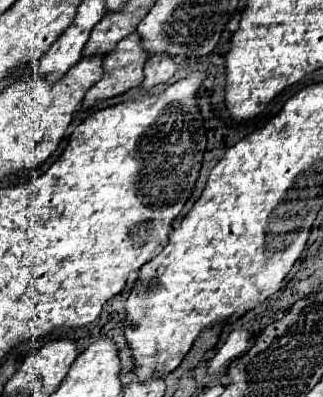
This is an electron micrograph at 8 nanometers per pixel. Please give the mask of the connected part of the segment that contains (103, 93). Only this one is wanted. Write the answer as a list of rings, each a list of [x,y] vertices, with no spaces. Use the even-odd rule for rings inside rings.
[[[130,32],[120,40],[104,58],[104,76],[86,92],[82,100],[82,110],[94,106],[96,100],[118,96],[128,88],[136,88],[144,80],[144,62],[150,54],[142,50],[142,38],[138,32]]]

